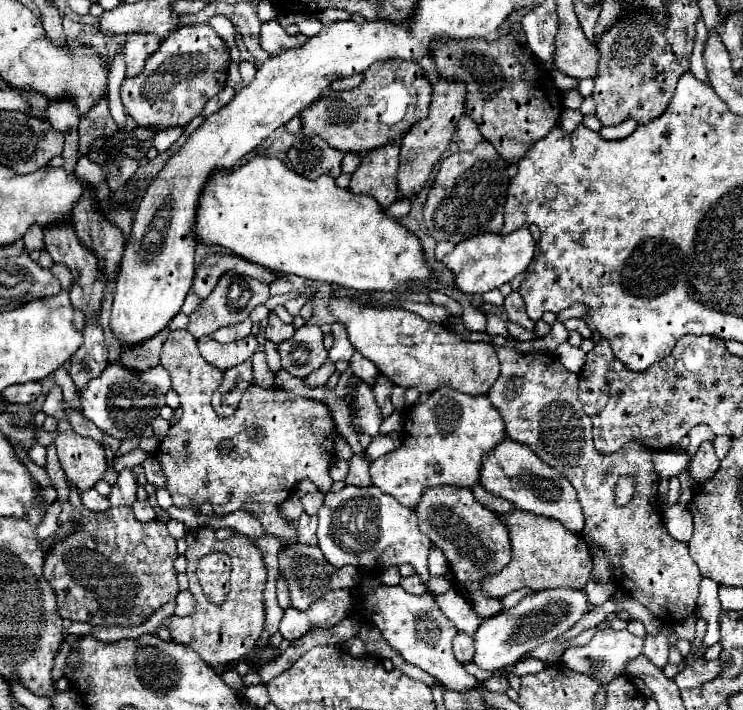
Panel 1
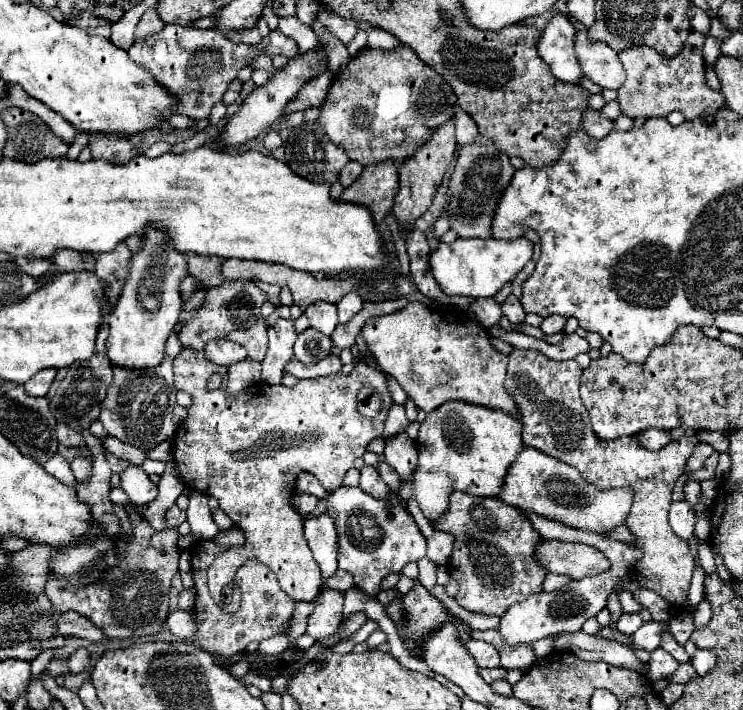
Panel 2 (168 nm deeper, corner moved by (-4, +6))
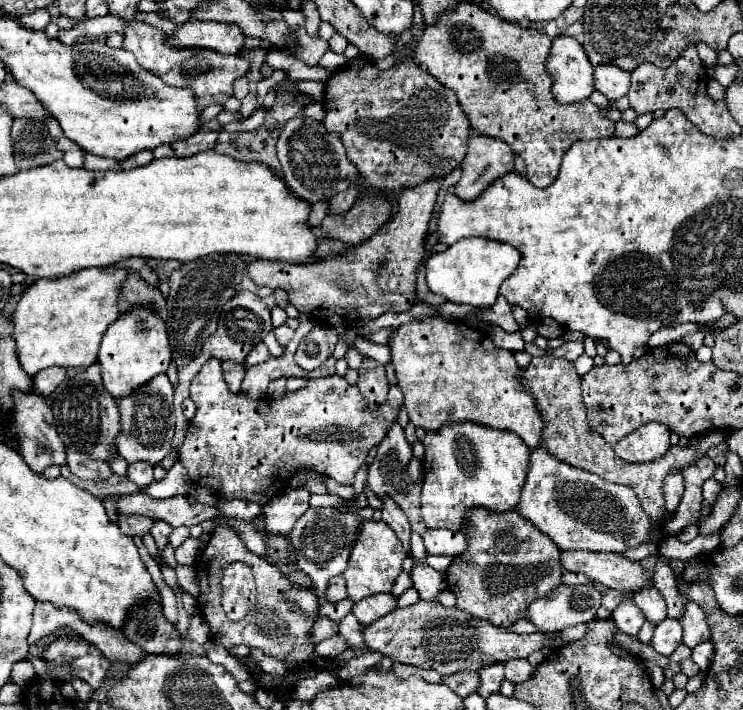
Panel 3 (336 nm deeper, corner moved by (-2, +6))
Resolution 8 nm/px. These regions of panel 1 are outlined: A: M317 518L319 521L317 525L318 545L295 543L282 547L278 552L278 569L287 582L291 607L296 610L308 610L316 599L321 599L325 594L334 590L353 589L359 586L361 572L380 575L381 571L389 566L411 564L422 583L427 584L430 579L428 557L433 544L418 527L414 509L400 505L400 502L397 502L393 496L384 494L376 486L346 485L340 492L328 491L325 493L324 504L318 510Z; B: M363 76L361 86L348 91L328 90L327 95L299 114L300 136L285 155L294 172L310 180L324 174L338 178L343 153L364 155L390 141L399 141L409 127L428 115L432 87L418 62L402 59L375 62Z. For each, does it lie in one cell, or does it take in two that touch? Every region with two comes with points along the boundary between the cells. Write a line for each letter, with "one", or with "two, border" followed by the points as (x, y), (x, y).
A: two, border (317, 545), (321, 553), (333, 565), (351, 564), (360, 572)
B: two, border (300, 136), (317, 134), (342, 153)

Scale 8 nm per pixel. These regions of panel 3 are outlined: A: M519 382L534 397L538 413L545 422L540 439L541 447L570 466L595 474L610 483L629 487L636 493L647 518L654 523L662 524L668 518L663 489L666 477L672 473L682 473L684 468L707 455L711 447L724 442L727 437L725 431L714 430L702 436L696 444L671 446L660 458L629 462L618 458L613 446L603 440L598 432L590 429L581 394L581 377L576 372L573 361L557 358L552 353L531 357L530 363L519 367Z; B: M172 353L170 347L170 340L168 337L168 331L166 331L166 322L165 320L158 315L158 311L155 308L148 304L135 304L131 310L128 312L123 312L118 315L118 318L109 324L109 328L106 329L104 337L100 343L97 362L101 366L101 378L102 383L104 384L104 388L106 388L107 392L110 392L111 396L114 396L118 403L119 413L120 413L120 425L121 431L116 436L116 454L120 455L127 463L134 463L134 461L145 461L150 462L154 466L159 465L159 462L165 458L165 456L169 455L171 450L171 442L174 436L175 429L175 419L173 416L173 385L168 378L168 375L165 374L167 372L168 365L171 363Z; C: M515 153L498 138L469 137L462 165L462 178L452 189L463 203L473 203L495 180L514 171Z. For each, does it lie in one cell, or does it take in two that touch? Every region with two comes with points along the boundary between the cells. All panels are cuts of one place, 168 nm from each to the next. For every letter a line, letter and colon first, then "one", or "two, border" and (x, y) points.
A: one
B: two, border (164, 373), (156, 374), (145, 383), (124, 394), (117, 401)
C: one

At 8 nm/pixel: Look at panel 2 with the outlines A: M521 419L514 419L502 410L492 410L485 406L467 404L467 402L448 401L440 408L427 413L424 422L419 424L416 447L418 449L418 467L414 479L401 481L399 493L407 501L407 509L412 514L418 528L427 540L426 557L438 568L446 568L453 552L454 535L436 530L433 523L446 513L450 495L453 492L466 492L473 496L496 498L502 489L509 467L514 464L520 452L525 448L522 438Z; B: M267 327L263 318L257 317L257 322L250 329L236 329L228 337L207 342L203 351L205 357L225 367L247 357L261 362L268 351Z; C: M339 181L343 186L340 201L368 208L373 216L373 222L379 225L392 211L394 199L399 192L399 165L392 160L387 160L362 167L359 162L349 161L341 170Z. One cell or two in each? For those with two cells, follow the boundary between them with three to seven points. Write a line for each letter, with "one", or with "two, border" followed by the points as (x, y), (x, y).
A: two, border (407, 501), (412, 496), (423, 515), (432, 523)
B: two, border (226, 338), (238, 342), (246, 351), (247, 356)
C: two, border (363, 167), (358, 177), (343, 189)

